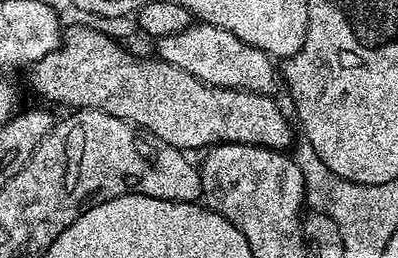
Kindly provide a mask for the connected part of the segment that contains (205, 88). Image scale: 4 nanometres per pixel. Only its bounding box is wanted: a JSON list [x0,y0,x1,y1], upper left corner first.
[30,24,292,152]

